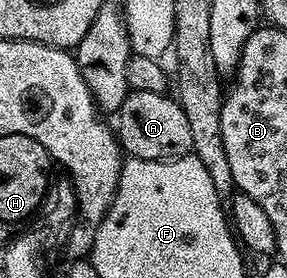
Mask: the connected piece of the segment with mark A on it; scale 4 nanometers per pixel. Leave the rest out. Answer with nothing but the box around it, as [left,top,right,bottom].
[115,90,193,160]

